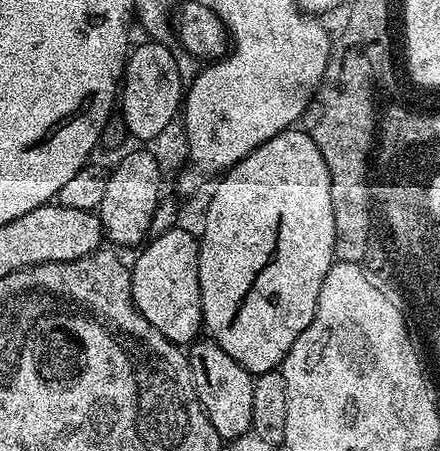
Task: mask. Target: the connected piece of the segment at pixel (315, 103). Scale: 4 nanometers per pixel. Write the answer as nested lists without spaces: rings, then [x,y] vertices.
[[[333,44],[331,57],[319,83],[319,89],[307,104],[301,121],[302,127],[317,142],[325,166],[329,166],[331,197],[333,198],[333,222],[335,223],[335,259],[341,264],[355,264],[363,256],[363,240],[367,240],[367,196],[363,196],[364,156],[371,133],[371,88],[367,88],[367,76],[355,72],[355,52]]]

